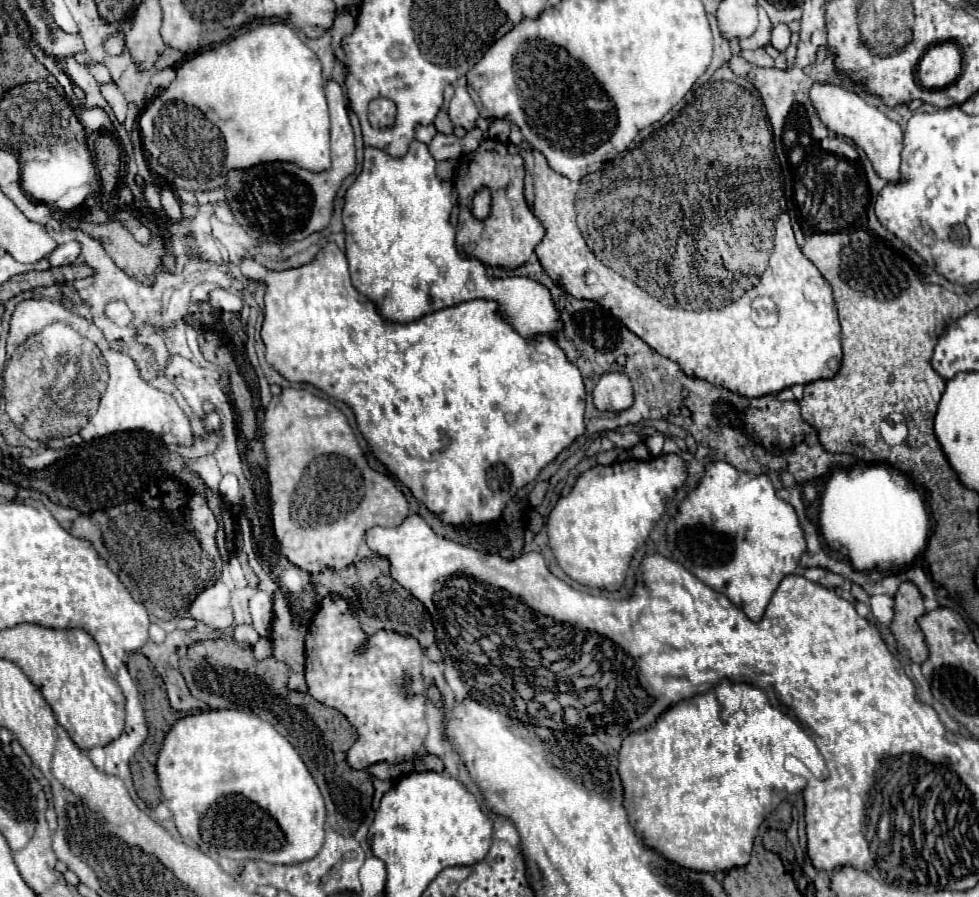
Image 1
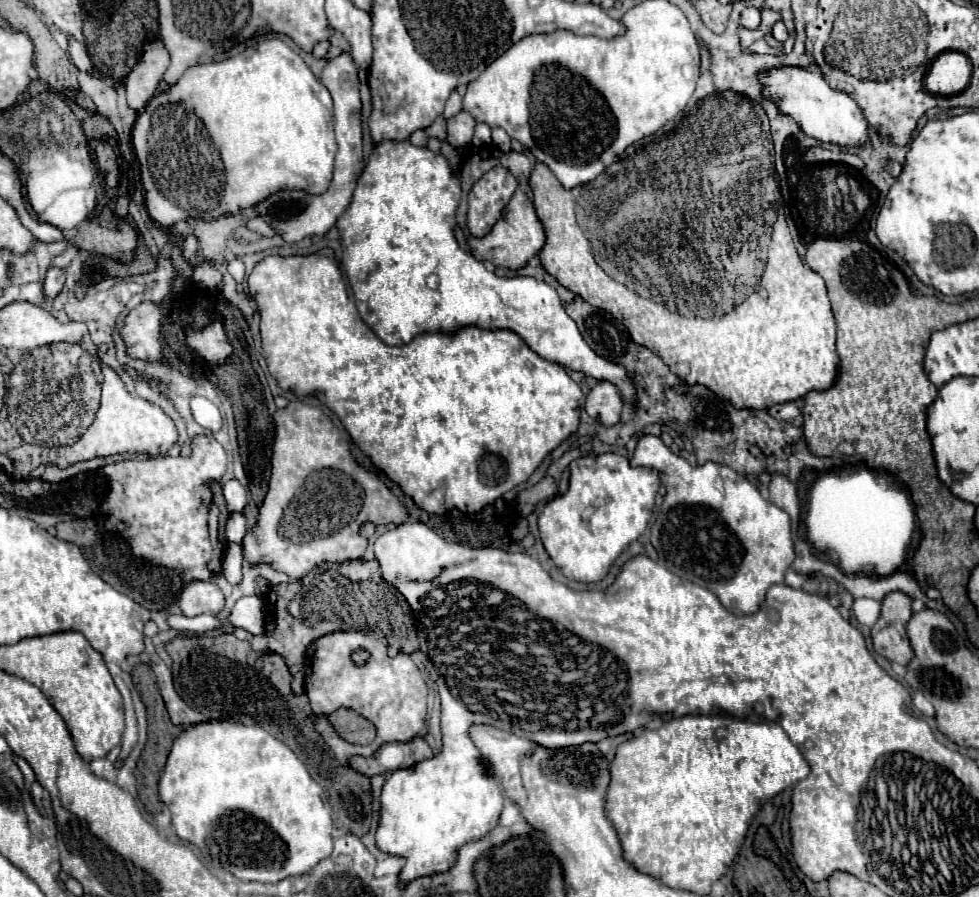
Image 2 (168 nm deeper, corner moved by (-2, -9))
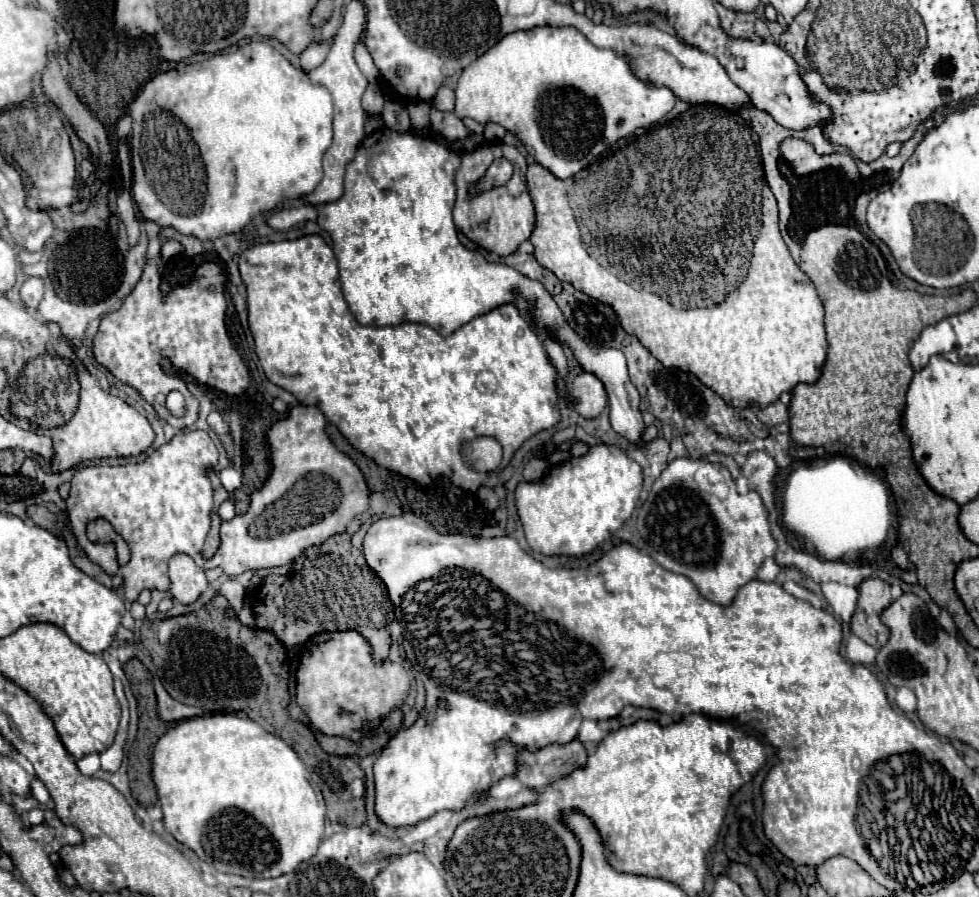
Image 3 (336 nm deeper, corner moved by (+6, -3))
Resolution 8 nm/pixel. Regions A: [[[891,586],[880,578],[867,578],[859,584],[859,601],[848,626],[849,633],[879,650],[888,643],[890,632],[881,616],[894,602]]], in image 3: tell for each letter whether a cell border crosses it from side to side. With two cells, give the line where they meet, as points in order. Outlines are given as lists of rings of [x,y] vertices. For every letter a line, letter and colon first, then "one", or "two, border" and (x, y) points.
A: one

